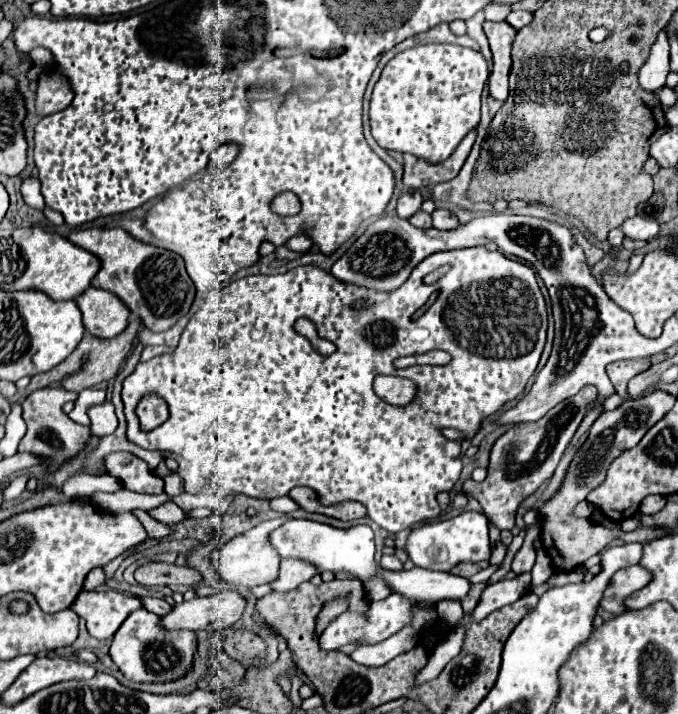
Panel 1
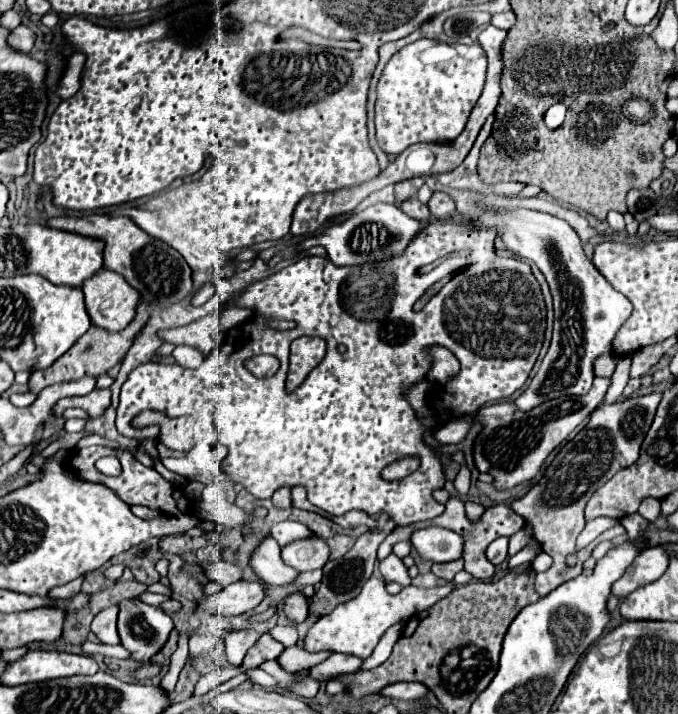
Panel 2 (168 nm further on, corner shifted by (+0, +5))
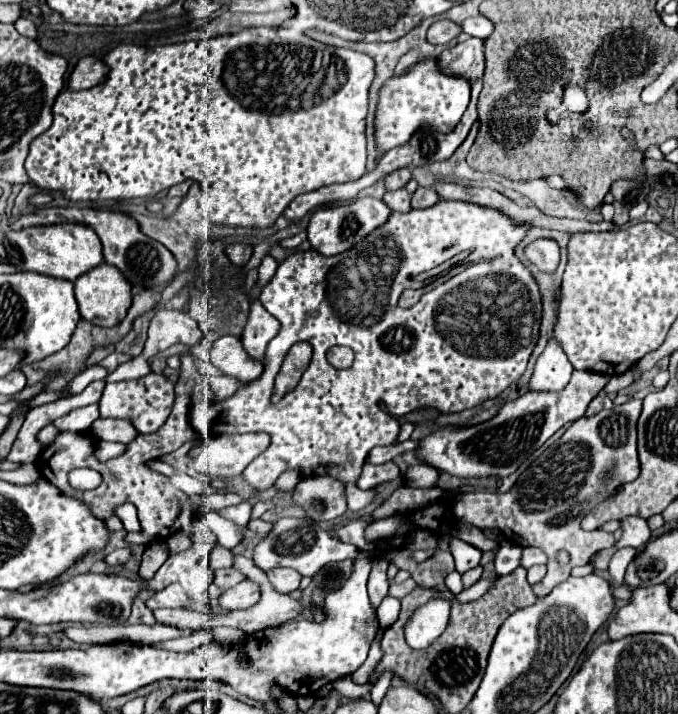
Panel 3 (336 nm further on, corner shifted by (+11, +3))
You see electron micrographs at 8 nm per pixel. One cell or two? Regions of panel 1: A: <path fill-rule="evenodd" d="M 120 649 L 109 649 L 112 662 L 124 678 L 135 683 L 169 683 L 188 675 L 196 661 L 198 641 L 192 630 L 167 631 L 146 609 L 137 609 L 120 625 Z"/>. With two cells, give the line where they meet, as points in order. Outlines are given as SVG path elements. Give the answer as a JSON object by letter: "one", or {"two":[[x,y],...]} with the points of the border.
{"A":"one"}

